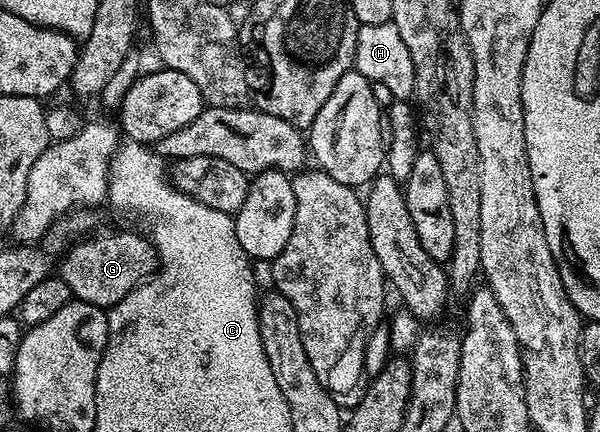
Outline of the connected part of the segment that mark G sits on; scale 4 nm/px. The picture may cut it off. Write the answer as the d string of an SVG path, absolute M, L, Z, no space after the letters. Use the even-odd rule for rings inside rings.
M97 230L75 242L61 258L59 276L70 286L73 298L105 309L122 301L159 270L159 252L154 243L130 231Z

